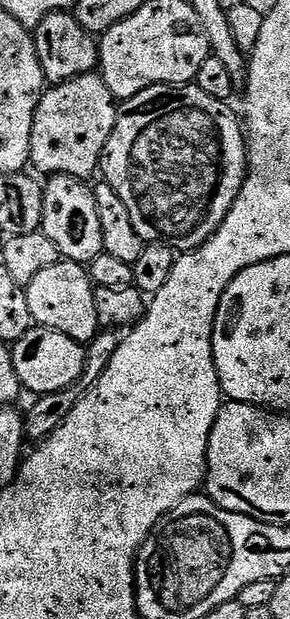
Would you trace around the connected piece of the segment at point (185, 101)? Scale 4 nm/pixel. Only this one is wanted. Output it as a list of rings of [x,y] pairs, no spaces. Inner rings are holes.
[[[194,84],[145,88],[118,107],[115,127],[103,149],[101,178],[125,200],[133,228],[144,243],[162,244],[176,252],[197,250],[229,216],[229,208],[247,179],[245,130],[236,111],[234,114],[229,107]]]

